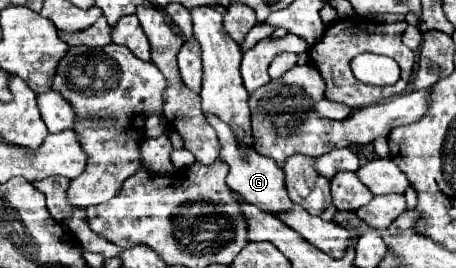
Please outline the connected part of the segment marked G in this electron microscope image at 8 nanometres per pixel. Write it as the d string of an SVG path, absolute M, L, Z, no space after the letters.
M209 111L203 113L207 123L217 131L217 137L219 137L219 143L221 143L221 151L219 151L219 159L223 159L223 163L229 165L229 175L227 175L227 183L229 187L239 193L247 203L253 203L257 205L261 211L265 213L277 213L277 211L287 211L291 209L291 199L287 197L287 191L285 191L285 175L283 175L283 169L279 169L273 159L269 157L263 157L259 155L257 151L253 151L251 147L249 149L243 149L239 145L239 139L235 139L233 135L233 129L219 121L217 117L213 117Z

